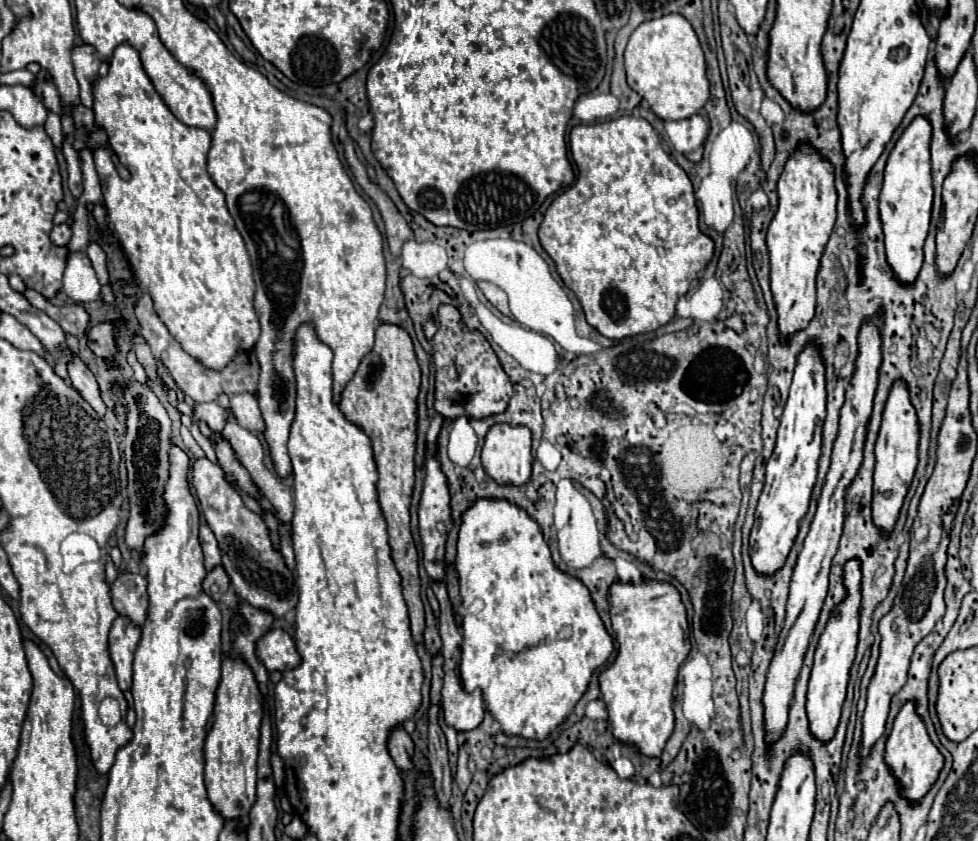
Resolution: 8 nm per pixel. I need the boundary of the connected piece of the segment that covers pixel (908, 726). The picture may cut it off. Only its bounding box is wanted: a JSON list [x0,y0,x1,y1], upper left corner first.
[886,701,944,801]

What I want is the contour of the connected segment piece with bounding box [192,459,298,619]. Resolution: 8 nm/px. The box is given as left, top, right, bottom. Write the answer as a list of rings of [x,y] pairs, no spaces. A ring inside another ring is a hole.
[[[198,459],[192,465],[192,487],[200,501],[200,509],[206,517],[208,527],[214,531],[220,549],[222,549],[222,567],[230,577],[230,587],[238,597],[248,601],[252,607],[264,609],[274,617],[284,617],[298,603],[298,589],[294,571],[286,567],[282,553],[274,547],[270,539],[270,529],[264,519],[242,503],[240,495],[226,481],[224,471],[210,463],[208,459]],[[214,499],[222,501],[222,505],[214,503]]]

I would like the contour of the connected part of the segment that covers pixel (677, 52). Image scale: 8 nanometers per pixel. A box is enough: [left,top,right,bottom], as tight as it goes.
[624,13,710,121]

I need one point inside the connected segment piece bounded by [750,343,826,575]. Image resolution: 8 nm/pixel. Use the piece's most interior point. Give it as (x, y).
(791, 472)

